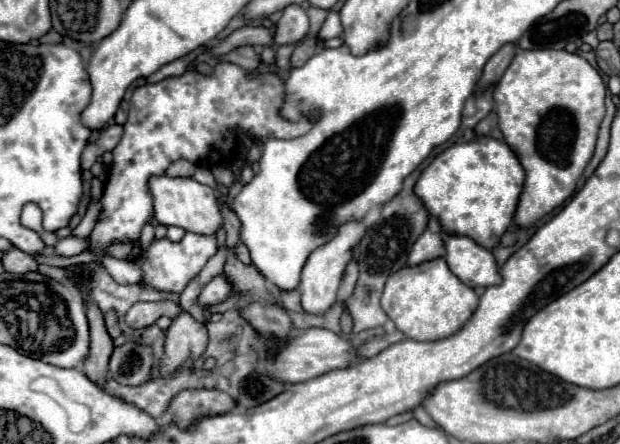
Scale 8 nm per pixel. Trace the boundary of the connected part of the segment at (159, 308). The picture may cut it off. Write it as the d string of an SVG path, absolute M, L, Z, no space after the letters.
M161 301L161 303L135 303L127 315L125 321L131 329L143 329L147 325L153 325L161 315L167 315L169 319L175 319L179 315L179 305L171 301Z

